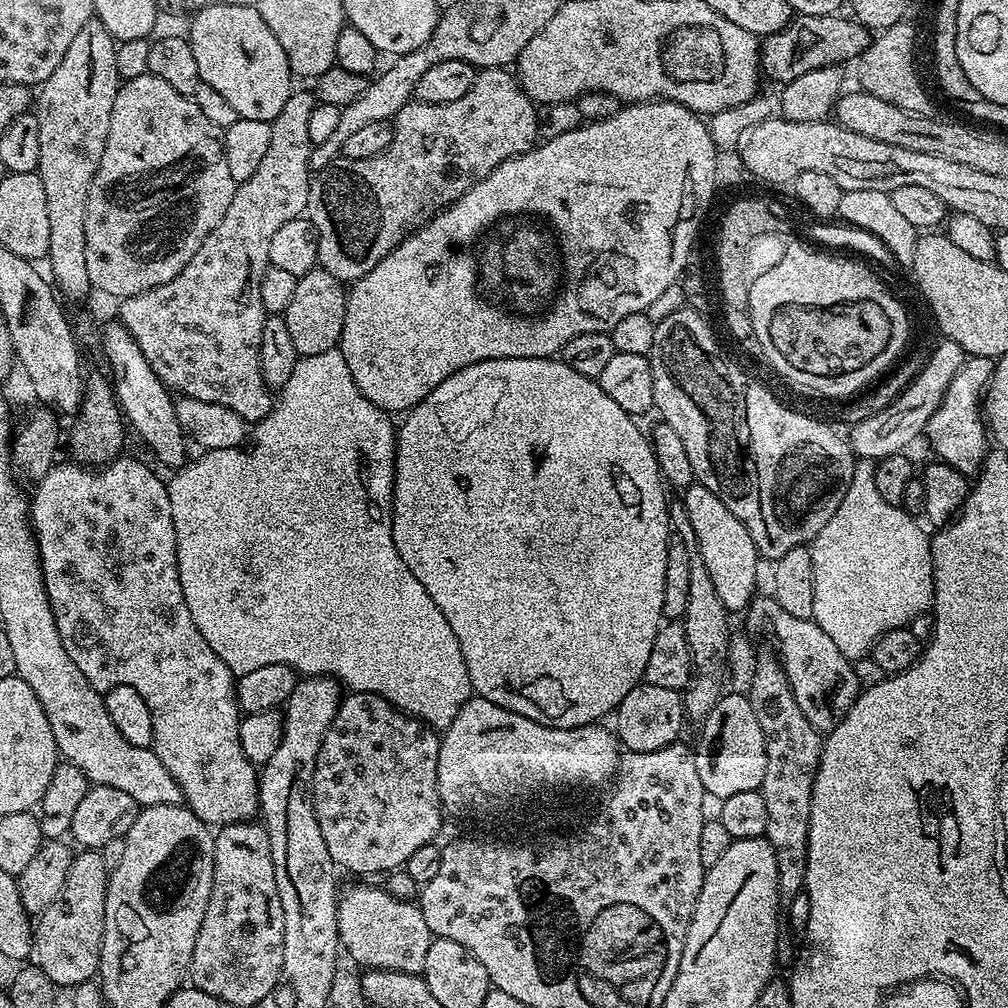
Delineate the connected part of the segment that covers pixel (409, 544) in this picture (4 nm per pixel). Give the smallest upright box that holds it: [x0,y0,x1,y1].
[392,356,670,728]

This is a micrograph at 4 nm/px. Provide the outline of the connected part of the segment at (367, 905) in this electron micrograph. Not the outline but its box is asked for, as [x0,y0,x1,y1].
[338,882,434,973]

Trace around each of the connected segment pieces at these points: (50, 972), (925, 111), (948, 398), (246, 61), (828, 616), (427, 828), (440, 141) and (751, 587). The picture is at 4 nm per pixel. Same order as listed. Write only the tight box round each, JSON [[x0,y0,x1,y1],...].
[[32,851,108,990],[855,23,934,116],[926,356,993,478],[190,4,294,122],[812,460,935,662],[312,692,446,878],[306,67,537,282],[682,482,762,614]]

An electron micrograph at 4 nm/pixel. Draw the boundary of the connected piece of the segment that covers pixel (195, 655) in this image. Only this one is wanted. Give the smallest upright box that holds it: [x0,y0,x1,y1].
[30,455,260,826]

